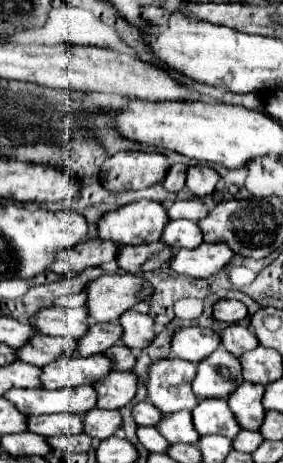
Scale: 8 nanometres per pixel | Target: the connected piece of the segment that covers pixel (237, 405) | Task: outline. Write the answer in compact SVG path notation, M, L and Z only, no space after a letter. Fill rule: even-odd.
M242 382L234 390L234 396L228 396L228 406L244 430L258 430L260 428L260 424L264 420L264 412L266 412L260 402L262 394L264 394L262 384Z

